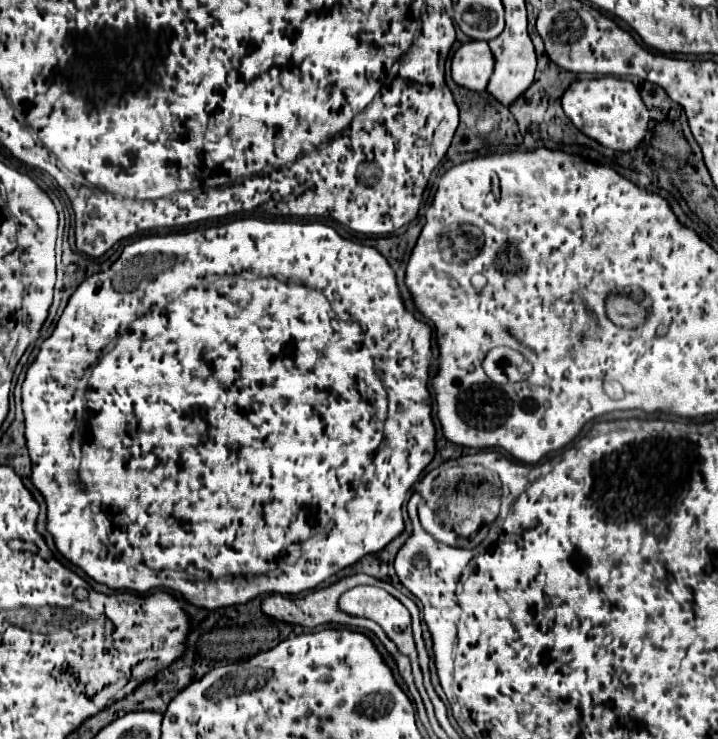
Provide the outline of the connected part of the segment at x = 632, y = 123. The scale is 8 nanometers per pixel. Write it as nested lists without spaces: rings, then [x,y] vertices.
[[[604,76],[600,79],[574,81],[562,95],[561,105],[574,127],[602,147],[630,153],[646,139],[650,111],[644,105],[638,87],[628,79]]]

